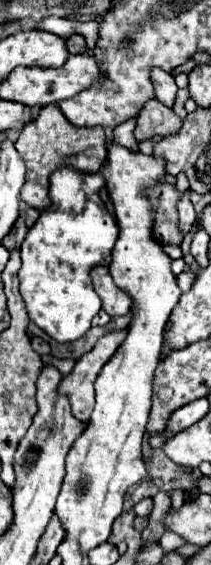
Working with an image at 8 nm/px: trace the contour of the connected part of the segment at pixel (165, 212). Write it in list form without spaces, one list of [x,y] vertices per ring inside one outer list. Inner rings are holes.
[[[159,184],[147,192],[147,196],[153,200],[153,206],[157,206],[155,214],[155,238],[159,238],[163,244],[181,246],[183,232],[179,230],[179,216],[177,216],[177,204],[181,198],[181,192],[173,184]]]

